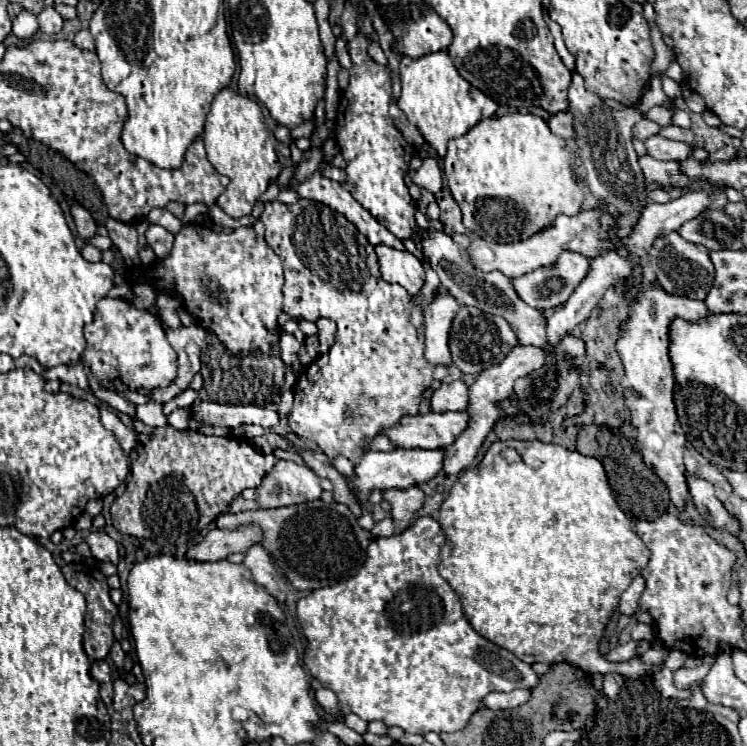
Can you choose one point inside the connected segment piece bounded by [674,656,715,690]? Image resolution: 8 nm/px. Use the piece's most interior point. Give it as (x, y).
(683, 678)

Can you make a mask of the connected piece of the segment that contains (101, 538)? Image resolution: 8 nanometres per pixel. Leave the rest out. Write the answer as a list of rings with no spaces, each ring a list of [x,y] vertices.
[[[93,530],[89,532],[89,536],[85,538],[85,542],[89,544],[93,556],[101,562],[111,562],[111,564],[117,564],[119,562],[119,548],[117,548],[117,542],[107,536],[103,530]]]

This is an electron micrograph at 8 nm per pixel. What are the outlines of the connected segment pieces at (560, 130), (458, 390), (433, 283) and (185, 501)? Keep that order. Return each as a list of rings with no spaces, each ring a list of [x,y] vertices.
[[[557,112],[551,116],[549,120],[549,128],[553,134],[561,136],[561,138],[573,138],[575,132],[573,132],[573,116],[571,112]]]
[[[457,380],[451,384],[441,384],[431,396],[431,412],[449,412],[449,410],[465,410],[469,404],[467,386]]]
[[[423,260],[423,264],[425,264],[425,272],[427,272],[427,278],[425,278],[425,284],[423,284],[423,288],[421,288],[421,296],[431,296],[439,286],[441,286],[441,282],[439,282],[439,278],[437,278],[437,274],[431,270],[431,266],[427,264],[427,260]]]
[[[169,424],[163,428],[155,428],[151,438],[145,444],[137,446],[137,458],[131,462],[131,478],[127,482],[127,488],[111,504],[113,526],[121,534],[129,534],[135,538],[149,538],[161,544],[163,548],[173,550],[179,538],[189,540],[197,536],[209,522],[213,522],[221,512],[225,512],[229,502],[245,488],[257,488],[263,476],[272,470],[277,461],[275,456],[263,456],[245,438],[233,438],[233,436],[217,438],[191,430],[181,432],[171,428]]]

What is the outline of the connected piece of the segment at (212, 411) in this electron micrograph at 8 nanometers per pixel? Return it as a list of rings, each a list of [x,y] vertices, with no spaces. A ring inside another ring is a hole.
[[[199,402],[199,404],[193,404],[191,410],[205,424],[211,424],[211,426],[237,428],[241,424],[259,424],[265,430],[269,430],[279,424],[279,414],[275,410],[255,406],[255,404],[223,406],[223,404],[215,404],[215,402]]]

